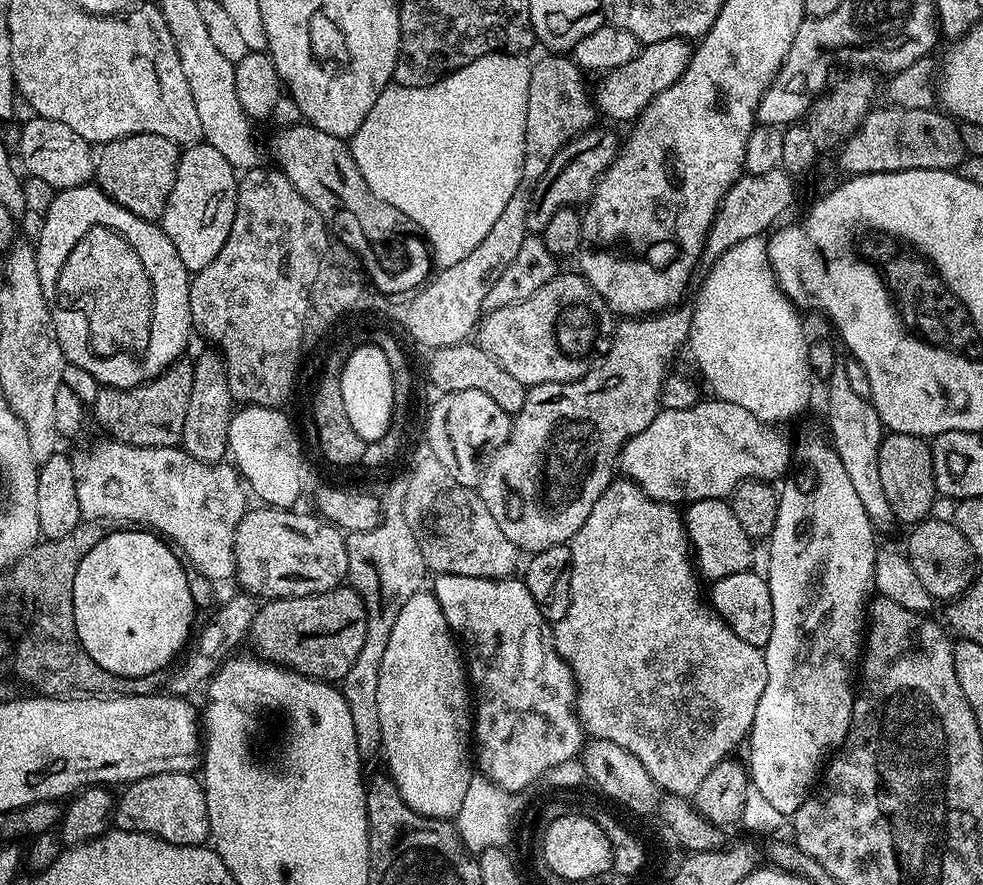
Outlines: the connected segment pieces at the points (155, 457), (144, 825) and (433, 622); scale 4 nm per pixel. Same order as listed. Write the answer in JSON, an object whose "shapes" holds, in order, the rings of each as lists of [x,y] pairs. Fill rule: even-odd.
{"shapes":[[[[107,443],[98,445],[76,464],[81,517],[88,522],[121,520],[124,526],[143,526],[171,541],[186,560],[188,555],[187,563],[192,563],[206,579],[232,580],[236,575],[236,531],[250,508],[250,496],[237,469],[228,462],[204,463],[180,446],[139,448],[133,444]]],[[[193,773],[154,774],[133,780],[121,792],[124,793],[118,796],[118,803],[114,808],[114,824],[119,831],[157,836],[159,840],[180,844],[183,848],[203,845],[209,839],[204,785]]],[[[422,590],[410,598],[410,602],[406,602],[406,606],[402,606],[402,614],[398,614],[398,622],[394,622],[394,630],[390,630],[390,642],[386,642],[382,670],[378,670],[378,718],[380,719],[382,756],[388,759],[386,772],[398,786],[405,802],[419,816],[431,816],[434,820],[454,818],[458,814],[458,810],[462,810],[462,798],[466,798],[466,786],[470,786],[474,775],[474,764],[470,759],[470,745],[474,740],[474,700],[470,695],[470,677],[466,671],[465,661],[462,659],[461,649],[458,647],[457,637],[446,622],[446,614],[442,614],[442,606],[438,606],[436,596],[431,591]]]]}

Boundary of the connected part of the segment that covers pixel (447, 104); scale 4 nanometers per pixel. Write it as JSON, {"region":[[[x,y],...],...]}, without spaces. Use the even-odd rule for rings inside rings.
{"region":[[[491,52],[488,56],[478,58],[458,70],[454,70],[449,76],[443,76],[438,82],[434,82],[425,88],[411,88],[398,83],[389,84],[382,94],[378,94],[378,102],[374,102],[374,110],[366,114],[362,126],[350,137],[350,151],[352,161],[356,163],[356,169],[362,174],[369,193],[375,196],[381,205],[389,204],[397,208],[408,220],[413,220],[415,227],[422,233],[430,255],[437,269],[449,268],[456,262],[462,262],[486,234],[490,234],[490,226],[498,222],[502,210],[506,210],[506,202],[514,198],[514,190],[518,190],[522,179],[522,158],[524,157],[524,143],[526,142],[526,98],[530,90],[531,67],[523,64],[521,57],[516,54],[503,52]]]}

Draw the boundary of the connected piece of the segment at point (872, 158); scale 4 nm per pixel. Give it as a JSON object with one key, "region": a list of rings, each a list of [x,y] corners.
{"region":[[[899,106],[877,107],[864,118],[863,125],[854,135],[839,145],[840,168],[849,177],[865,176],[871,172],[901,172],[902,170],[946,170],[959,169],[966,159],[957,121],[943,111],[932,108],[901,108]]]}

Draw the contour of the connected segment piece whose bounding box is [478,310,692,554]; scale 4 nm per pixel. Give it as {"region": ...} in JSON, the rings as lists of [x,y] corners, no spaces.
{"region":[[[665,310],[659,314],[645,315],[643,318],[621,319],[614,328],[612,349],[583,380],[575,380],[570,384],[534,384],[527,389],[524,406],[513,419],[512,433],[508,435],[508,440],[503,446],[491,453],[489,460],[492,461],[489,464],[487,461],[478,481],[480,497],[486,502],[490,514],[494,514],[494,522],[498,522],[498,526],[502,526],[502,534],[506,534],[506,538],[510,538],[510,542],[514,542],[516,549],[524,551],[525,548],[528,554],[535,554],[546,550],[550,546],[568,544],[574,538],[574,534],[578,534],[578,530],[582,530],[582,522],[586,522],[586,518],[590,518],[590,510],[594,510],[594,502],[598,502],[598,498],[604,495],[604,491],[608,489],[614,480],[612,468],[614,472],[620,458],[620,452],[624,448],[624,443],[630,438],[642,434],[642,430],[646,430],[646,426],[650,426],[650,422],[654,422],[656,413],[661,411],[664,383],[670,375],[668,364],[675,362],[680,347],[683,344],[685,347],[689,343],[692,334],[691,315],[688,312],[676,311],[680,310]]]}

